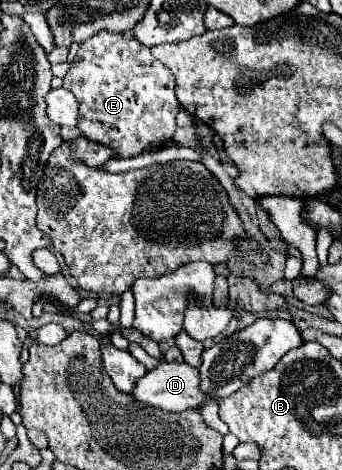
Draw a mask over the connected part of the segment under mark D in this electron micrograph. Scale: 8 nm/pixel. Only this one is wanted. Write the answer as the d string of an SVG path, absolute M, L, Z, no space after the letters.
M161 361L155 369L147 371L141 379L137 379L131 397L135 401L159 407L163 411L185 411L185 409L197 409L197 405L205 403L209 397L197 389L199 385L199 373L191 365L185 363L167 363Z

